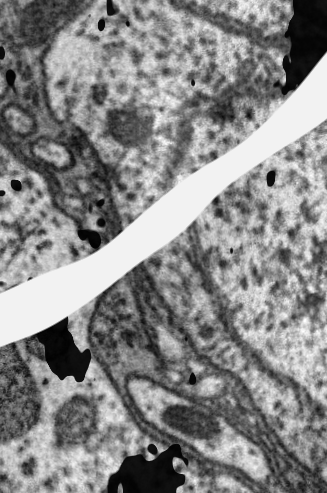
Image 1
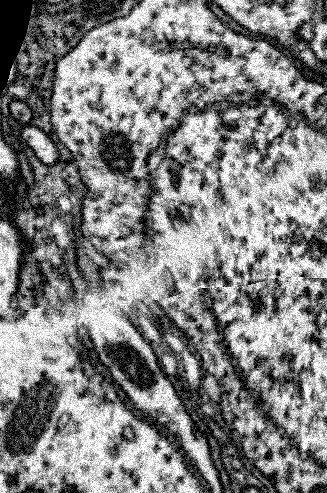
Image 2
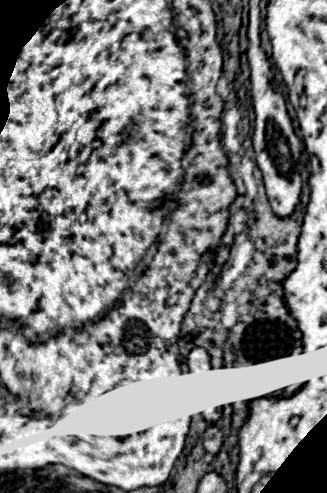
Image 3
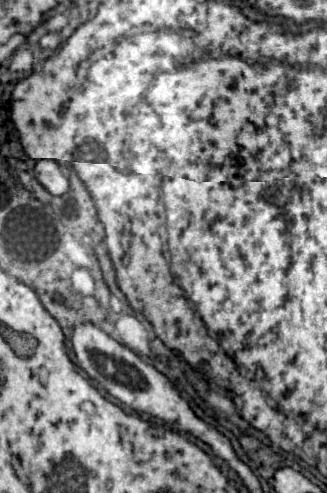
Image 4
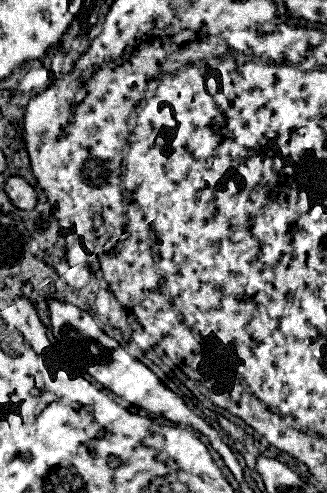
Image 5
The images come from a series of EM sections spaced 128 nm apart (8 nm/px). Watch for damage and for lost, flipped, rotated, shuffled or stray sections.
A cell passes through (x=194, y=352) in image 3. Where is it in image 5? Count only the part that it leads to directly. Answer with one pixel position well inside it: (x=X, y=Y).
(x=21, y=193)

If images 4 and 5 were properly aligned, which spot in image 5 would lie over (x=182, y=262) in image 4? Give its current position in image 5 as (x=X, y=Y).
(x=172, y=259)

